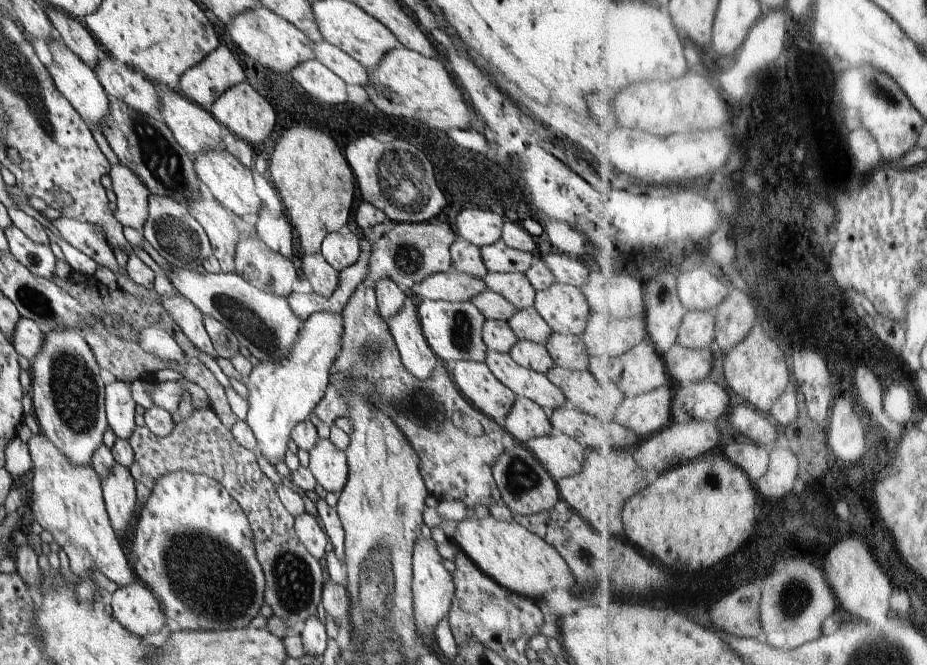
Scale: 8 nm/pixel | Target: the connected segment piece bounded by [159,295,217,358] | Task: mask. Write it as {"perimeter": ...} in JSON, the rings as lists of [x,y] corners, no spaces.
{"perimeter":[[[160,295],[160,307],[165,314],[174,321],[202,352],[216,358],[217,352],[212,344],[210,335],[207,333],[204,324],[204,314],[190,299],[182,295]]]}

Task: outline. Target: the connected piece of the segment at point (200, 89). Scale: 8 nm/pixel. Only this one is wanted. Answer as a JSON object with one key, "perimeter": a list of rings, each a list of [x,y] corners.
{"perimeter":[[[220,45],[182,74],[178,91],[201,107],[209,108],[231,86],[244,81],[242,66],[226,46]]]}

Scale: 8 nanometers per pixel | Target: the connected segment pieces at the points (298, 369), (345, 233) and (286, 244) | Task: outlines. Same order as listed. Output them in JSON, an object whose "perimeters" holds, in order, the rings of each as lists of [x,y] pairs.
{"perimeters":[[[[322,312],[308,317],[293,342],[293,348],[281,361],[256,361],[247,381],[247,419],[245,422],[257,438],[257,446],[272,465],[284,460],[292,429],[309,418],[309,414],[326,392],[332,375],[332,364],[339,355],[343,335],[343,318]]],[[[346,229],[327,234],[320,247],[324,258],[338,272],[353,265],[360,251],[360,240],[356,234]]],[[[262,206],[258,215],[255,224],[257,236],[273,251],[279,252],[282,257],[291,259],[292,252],[294,252],[293,226],[287,216],[284,213],[272,214],[266,206]]]]}

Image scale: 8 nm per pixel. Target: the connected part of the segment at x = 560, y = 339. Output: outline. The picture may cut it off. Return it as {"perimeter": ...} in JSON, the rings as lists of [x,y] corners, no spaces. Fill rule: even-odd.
{"perimeter":[[[553,332],[545,347],[556,365],[571,371],[590,371],[589,354],[582,336]]]}

